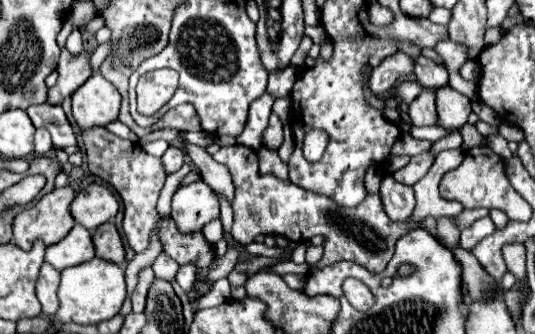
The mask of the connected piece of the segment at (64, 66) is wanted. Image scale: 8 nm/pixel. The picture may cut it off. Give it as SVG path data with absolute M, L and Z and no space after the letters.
M66 48L60 52L58 60L58 82L48 90L48 102L50 104L62 104L66 96L70 96L76 88L80 88L90 76L92 76L92 66L90 66L90 56L92 52L84 50L78 56L72 56Z

